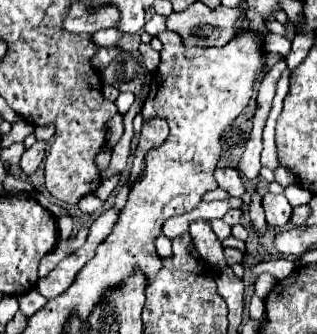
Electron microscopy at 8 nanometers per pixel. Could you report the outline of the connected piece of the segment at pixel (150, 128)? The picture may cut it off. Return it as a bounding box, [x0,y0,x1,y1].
[131,118,169,182]

